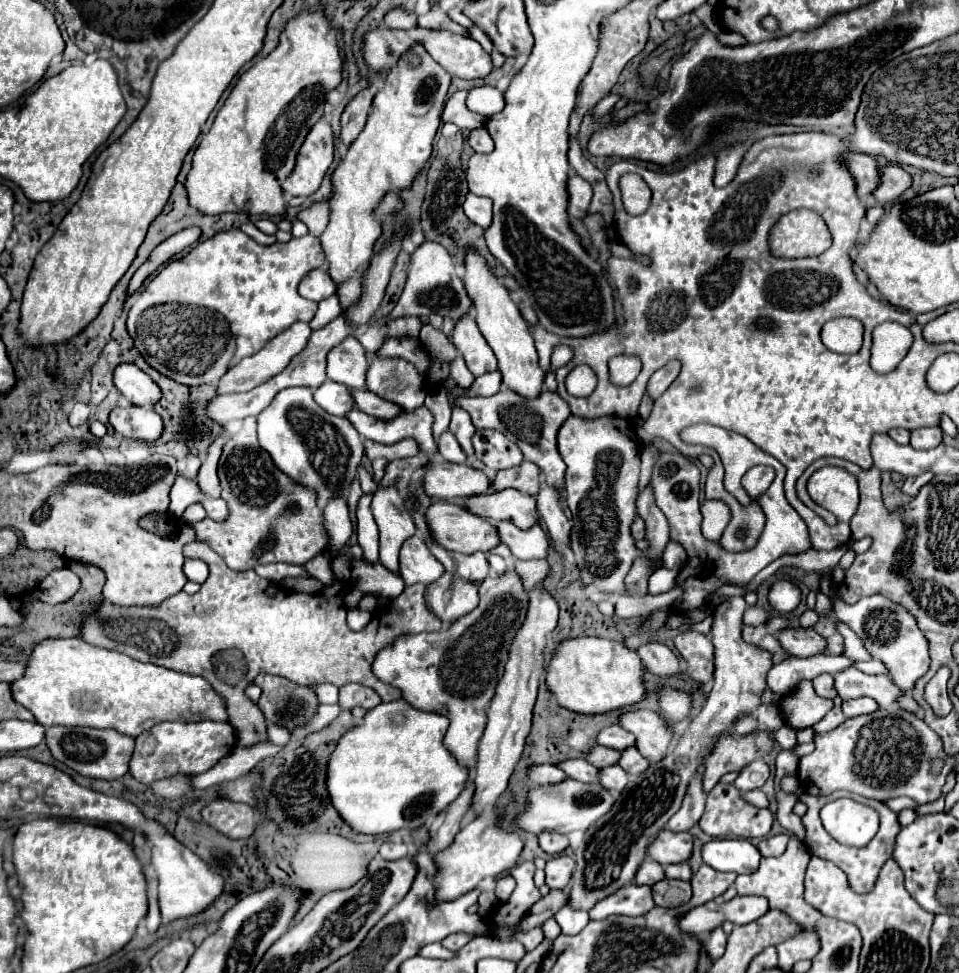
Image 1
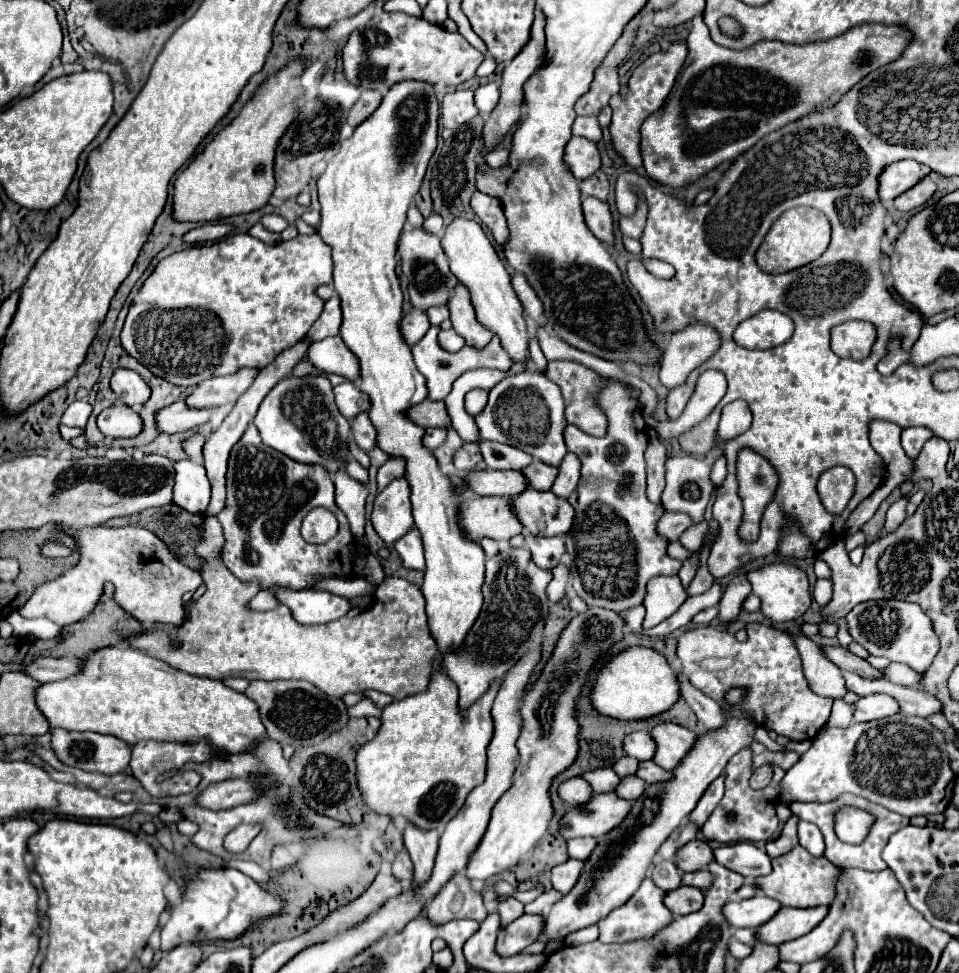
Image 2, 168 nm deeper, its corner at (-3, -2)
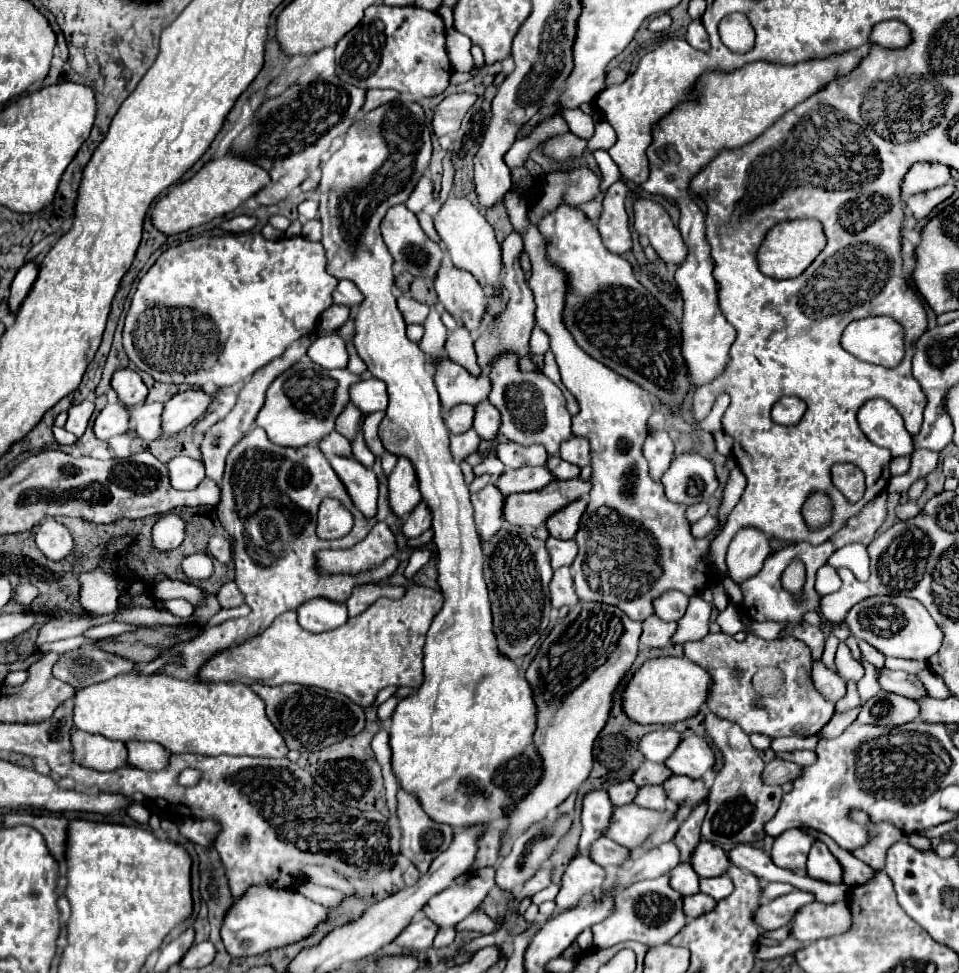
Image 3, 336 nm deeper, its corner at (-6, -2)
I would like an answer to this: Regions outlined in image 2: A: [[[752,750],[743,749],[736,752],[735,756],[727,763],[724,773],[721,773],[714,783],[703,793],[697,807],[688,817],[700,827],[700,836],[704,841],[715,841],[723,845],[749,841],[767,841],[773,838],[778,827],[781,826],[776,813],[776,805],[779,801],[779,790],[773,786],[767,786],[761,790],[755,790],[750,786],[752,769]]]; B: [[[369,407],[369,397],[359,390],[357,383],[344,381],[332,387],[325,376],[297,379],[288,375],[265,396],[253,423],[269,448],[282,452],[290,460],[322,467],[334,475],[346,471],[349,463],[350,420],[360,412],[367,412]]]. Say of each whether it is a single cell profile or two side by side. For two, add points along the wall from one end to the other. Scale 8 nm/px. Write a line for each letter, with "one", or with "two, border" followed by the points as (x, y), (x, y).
A: two, border (724, 773), (722, 797), (701, 824), (701, 827)
B: two, border (333, 387), (334, 404), (338, 411), (349, 420)

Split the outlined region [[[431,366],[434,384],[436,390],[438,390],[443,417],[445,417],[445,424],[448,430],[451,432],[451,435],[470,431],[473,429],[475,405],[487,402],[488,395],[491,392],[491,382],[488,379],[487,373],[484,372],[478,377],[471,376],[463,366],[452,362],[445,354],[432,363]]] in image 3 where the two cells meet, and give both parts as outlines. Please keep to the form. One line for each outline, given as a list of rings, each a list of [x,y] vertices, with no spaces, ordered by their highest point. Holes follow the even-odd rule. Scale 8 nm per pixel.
[[[443,354],[431,364],[433,380],[443,410],[443,417],[448,417],[450,410],[459,404],[477,405],[487,402],[491,392],[491,382],[487,373],[474,377]]]
[[[459,404],[450,410],[448,417],[445,417],[445,424],[451,435],[463,434],[473,429],[475,405]]]

